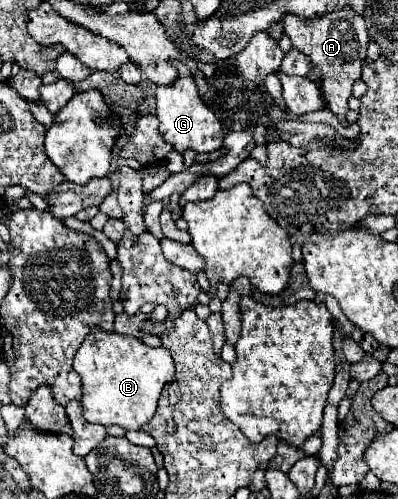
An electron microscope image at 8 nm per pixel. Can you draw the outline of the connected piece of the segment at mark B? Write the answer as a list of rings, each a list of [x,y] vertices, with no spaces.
[[[99,328],[93,330],[75,352],[73,368],[81,376],[85,420],[103,426],[117,424],[125,430],[141,430],[141,426],[153,418],[163,388],[173,382],[175,376],[173,358],[163,346],[151,348],[139,338],[117,332],[107,334]]]

